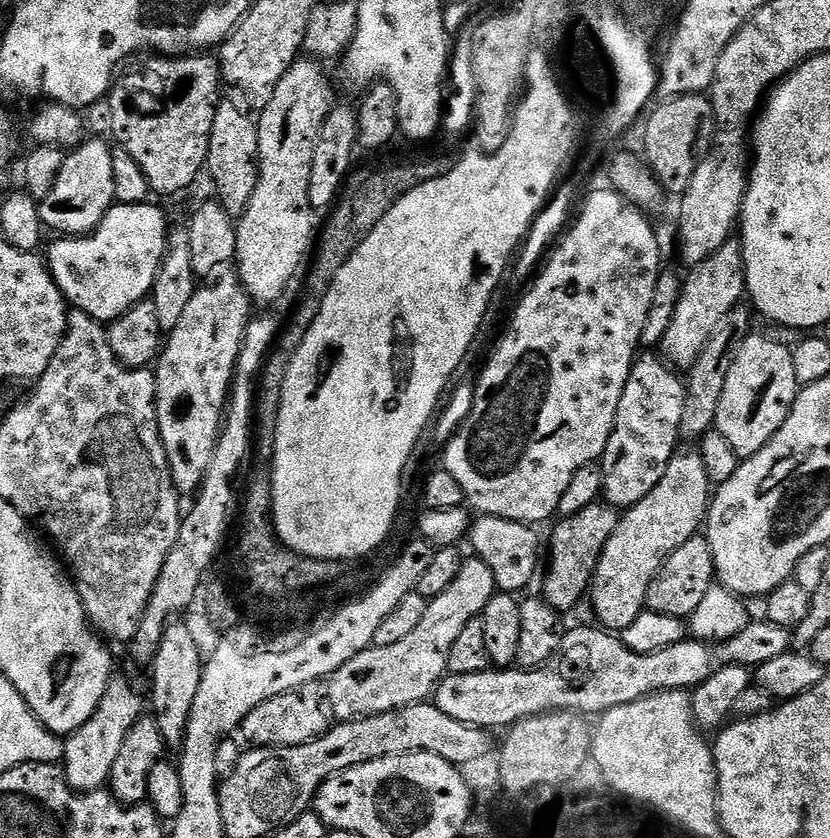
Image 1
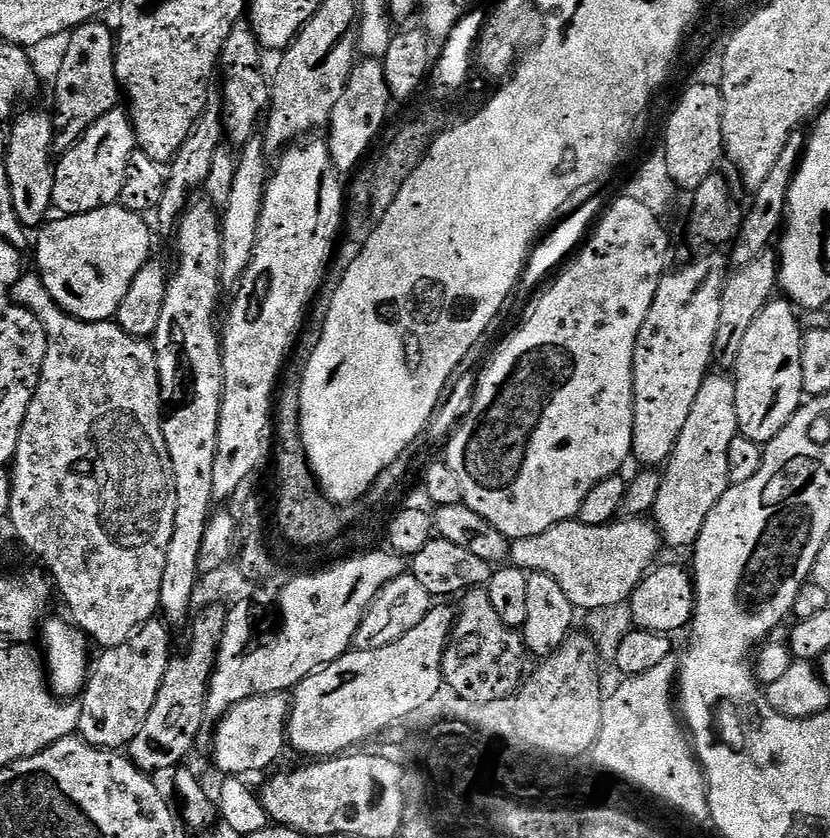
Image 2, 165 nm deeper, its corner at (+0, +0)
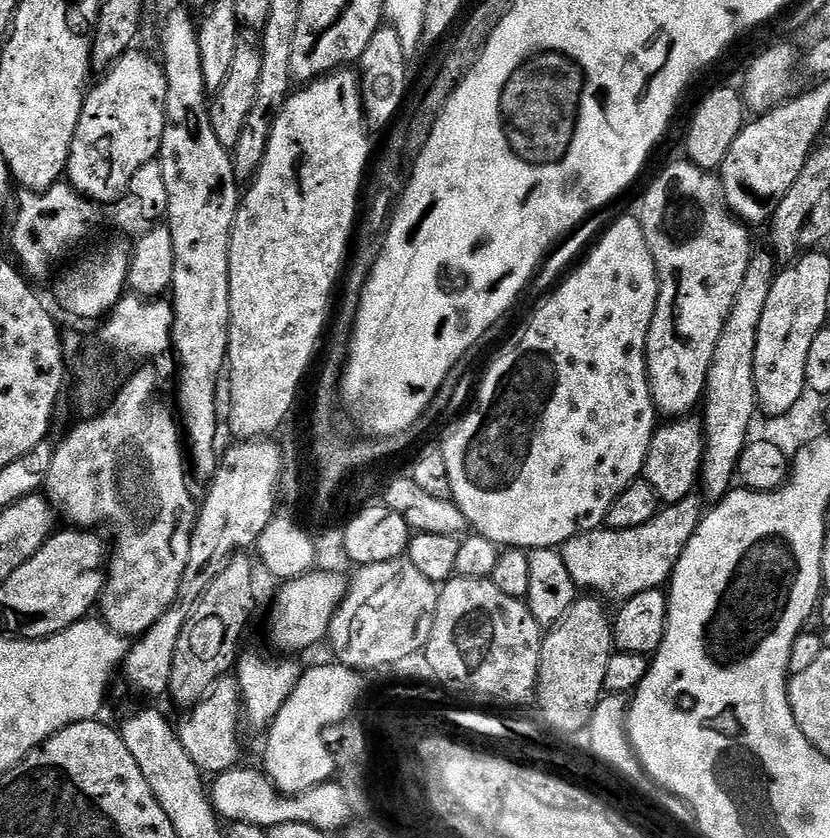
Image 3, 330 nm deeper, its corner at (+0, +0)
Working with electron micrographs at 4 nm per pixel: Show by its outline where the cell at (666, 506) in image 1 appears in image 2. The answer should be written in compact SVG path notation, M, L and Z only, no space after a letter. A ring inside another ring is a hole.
M709 374L704 377L690 409L690 418L678 434L678 442L672 457L663 465L660 477L658 502L654 502L650 516L659 532L661 541L672 548L691 549L706 526L710 510L728 489L726 458L730 455L730 442L738 435L738 414L736 413L736 382L731 375Z

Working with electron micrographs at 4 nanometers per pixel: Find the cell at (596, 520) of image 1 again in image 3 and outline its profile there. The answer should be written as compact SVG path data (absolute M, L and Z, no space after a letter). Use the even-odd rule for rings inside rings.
M676 418L652 437L642 480L656 492L657 501L671 506L697 491L700 466L704 463L704 430L699 419Z

